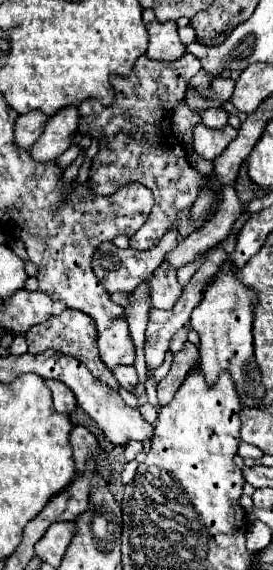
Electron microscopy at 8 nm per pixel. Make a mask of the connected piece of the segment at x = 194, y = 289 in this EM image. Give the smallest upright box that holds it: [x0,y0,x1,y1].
[145,248,227,370]

